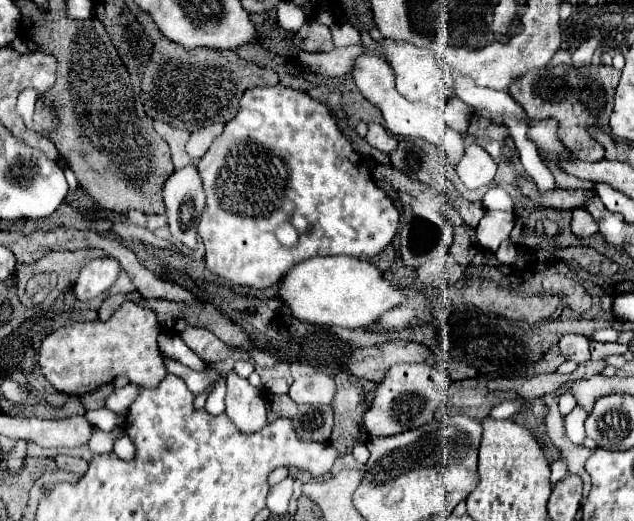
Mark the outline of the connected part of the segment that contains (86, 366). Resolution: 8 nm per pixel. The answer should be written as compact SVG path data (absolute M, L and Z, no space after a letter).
M125 301L105 323L73 323L47 335L39 349L39 367L45 379L61 393L83 397L111 383L117 375L127 375L131 383L155 387L167 375L157 345L159 323L151 309L143 309L133 301Z

